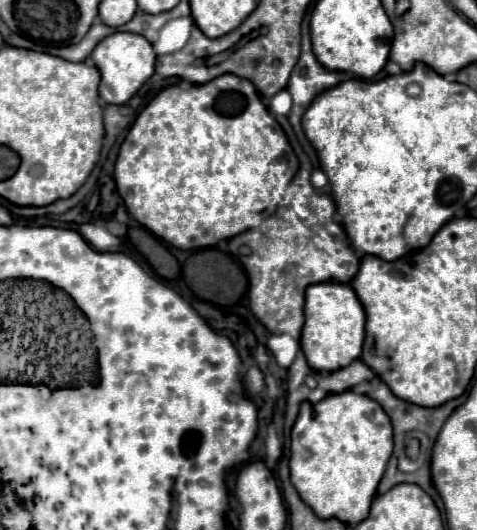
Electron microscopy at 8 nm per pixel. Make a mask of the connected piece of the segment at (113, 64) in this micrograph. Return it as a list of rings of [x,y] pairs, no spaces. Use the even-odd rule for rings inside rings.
[[[117,31],[117,33],[105,37],[91,53],[93,63],[101,73],[99,97],[105,103],[115,103],[115,105],[123,105],[125,101],[129,101],[139,91],[139,87],[153,75],[155,57],[157,55],[155,55],[151,43],[143,35]]]

